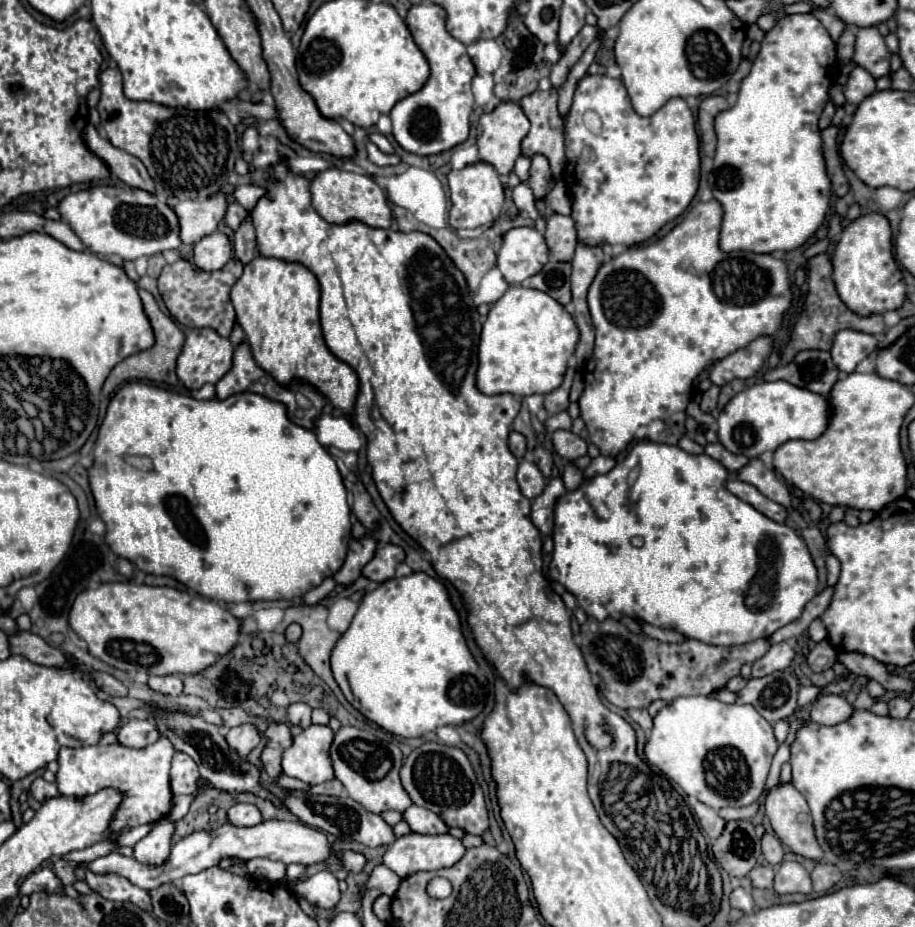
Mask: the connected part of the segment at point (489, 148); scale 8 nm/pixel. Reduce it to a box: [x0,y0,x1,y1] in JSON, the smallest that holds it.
[478,101,530,175]

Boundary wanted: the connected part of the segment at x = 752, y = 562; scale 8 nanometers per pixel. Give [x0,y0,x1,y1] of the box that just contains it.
[550,441,818,645]

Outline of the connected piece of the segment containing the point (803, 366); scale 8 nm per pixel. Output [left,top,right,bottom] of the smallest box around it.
[764,351,838,395]

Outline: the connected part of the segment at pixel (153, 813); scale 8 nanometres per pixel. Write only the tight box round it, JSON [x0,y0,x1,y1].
[56,737,176,831]

